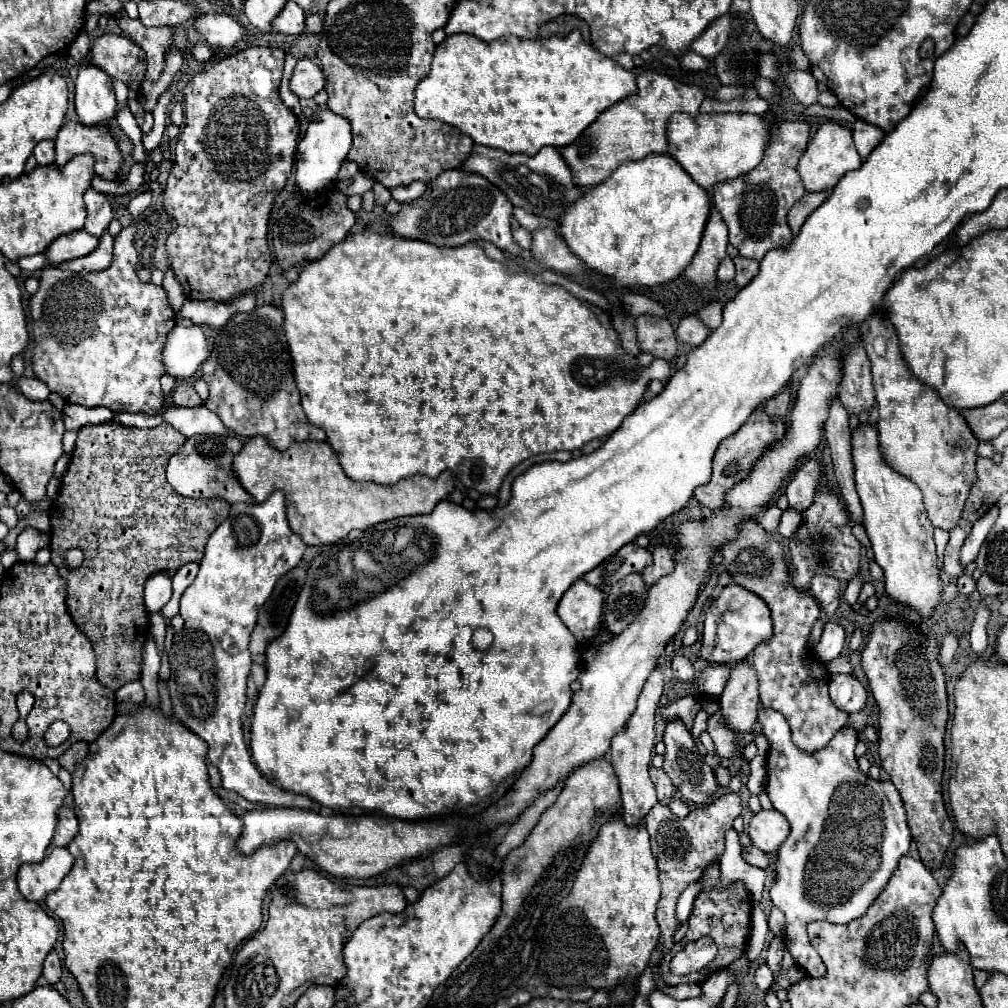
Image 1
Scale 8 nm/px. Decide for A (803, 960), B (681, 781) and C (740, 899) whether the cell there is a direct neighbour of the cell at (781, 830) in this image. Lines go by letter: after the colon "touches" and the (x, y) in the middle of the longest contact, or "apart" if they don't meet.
A: touches (788, 824)
B: apart
C: apart

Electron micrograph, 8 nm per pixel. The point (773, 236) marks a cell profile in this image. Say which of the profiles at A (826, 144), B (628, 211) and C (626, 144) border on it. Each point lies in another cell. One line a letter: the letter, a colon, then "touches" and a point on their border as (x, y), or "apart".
A: touches (798, 163)
B: touches (711, 198)
C: apart

